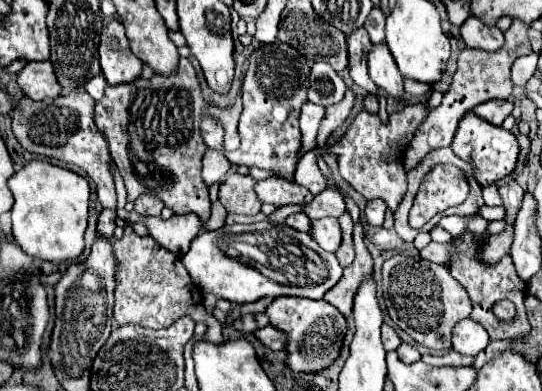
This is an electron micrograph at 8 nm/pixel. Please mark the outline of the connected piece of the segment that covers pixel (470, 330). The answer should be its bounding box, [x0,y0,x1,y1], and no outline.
[452,319,488,355]

